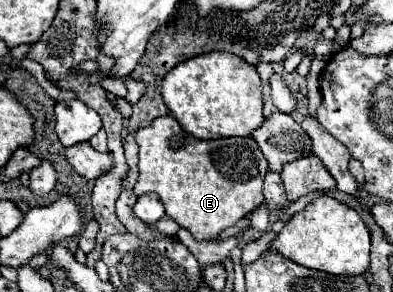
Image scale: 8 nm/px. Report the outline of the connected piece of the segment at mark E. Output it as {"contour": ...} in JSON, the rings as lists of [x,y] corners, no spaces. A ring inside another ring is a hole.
{"contour":[[[160,116],[150,126],[136,132],[136,142],[140,146],[138,154],[138,182],[134,192],[138,196],[156,192],[164,202],[166,214],[172,216],[182,228],[190,230],[196,240],[214,240],[224,228],[238,224],[246,218],[258,204],[262,204],[262,180],[268,172],[268,162],[256,142],[250,136],[232,136],[218,140],[198,140],[184,132],[172,116]]]}

